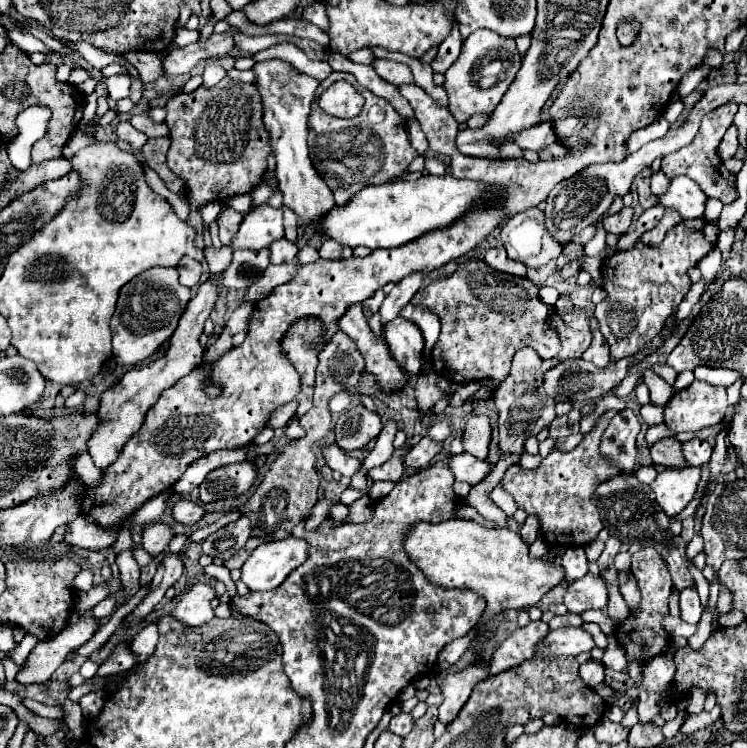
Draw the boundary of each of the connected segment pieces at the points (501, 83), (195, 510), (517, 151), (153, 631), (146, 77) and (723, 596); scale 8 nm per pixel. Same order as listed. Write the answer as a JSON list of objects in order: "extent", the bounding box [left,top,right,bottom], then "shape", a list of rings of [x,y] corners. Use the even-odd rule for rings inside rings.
[{"extent":[443,28,521,122],"shape":[[[487,28],[473,32],[463,40],[461,54],[445,74],[443,88],[449,96],[449,112],[457,122],[467,122],[473,114],[489,114],[497,108],[521,68],[521,54],[513,38],[503,38]]]},{"extent":[171,500,205,524],"shape":[[[179,500],[171,508],[171,518],[181,524],[195,524],[203,514],[205,510],[199,504],[189,502],[189,500]]]},{"extent":[500,143,523,159],"shape":[[[508,143],[501,147],[500,157],[502,159],[515,159],[523,156],[523,150],[515,143]]]},{"extent":[131,622,157,664],"shape":[[[157,622],[147,624],[131,644],[131,652],[137,656],[137,664],[143,664],[151,658],[157,648]]]},{"extent":[119,50,163,82],"shape":[[[129,50],[119,52],[131,66],[137,68],[143,82],[153,82],[163,77],[163,56],[155,52],[143,52],[143,50]]]},{"extent":[717,584,731,614],"shape":[[[719,584],[719,602],[717,602],[717,610],[721,614],[727,614],[731,610],[731,592]]]}]

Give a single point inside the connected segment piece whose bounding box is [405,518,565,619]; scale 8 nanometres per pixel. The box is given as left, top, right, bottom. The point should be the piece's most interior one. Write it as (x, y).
(458, 553)

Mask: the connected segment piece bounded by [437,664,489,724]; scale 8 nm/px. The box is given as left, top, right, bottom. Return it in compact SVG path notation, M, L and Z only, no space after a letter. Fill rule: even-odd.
M473 664L467 666L461 672L455 674L447 674L443 678L437 680L441 694L443 694L443 704L439 706L439 720L443 724L449 724L451 720L455 720L455 716L459 714L459 708L467 702L467 698L471 696L471 690L477 682L485 680L487 668L483 664Z

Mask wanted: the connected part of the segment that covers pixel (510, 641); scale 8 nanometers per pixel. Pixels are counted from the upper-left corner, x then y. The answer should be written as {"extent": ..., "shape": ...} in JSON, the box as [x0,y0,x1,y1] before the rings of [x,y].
{"extent":[489,620,549,674],"shape":[[[541,620],[529,622],[529,626],[515,630],[493,654],[489,662],[489,674],[499,674],[507,668],[515,668],[535,656],[535,646],[549,632],[549,626]]]}

